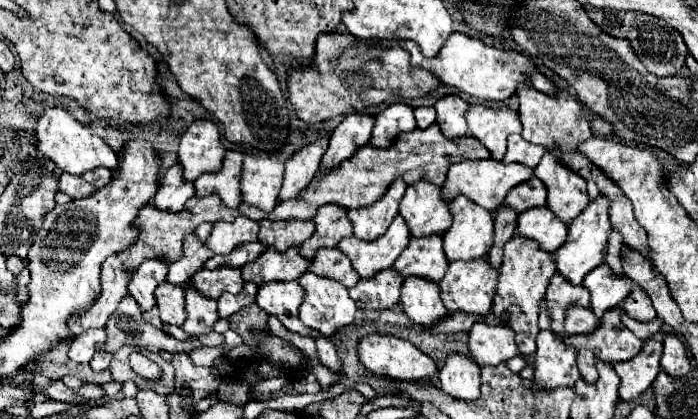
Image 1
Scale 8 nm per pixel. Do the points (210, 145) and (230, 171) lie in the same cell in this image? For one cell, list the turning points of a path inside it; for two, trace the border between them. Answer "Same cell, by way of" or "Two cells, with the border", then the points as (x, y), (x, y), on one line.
Two cells, with the border (194, 182), (198, 177), (200, 177), (200, 175), (203, 175), (204, 173), (219, 171), (220, 167), (222, 166), (222, 161), (224, 160), (227, 150)

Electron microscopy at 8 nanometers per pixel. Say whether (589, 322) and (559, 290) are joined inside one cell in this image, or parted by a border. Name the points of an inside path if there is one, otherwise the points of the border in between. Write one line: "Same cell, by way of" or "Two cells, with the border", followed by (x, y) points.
Two cells, with the border (566, 335), (563, 324), (567, 310), (571, 308), (571, 306), (582, 306), (590, 308)

